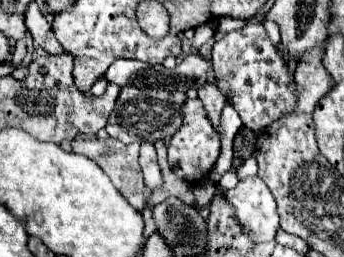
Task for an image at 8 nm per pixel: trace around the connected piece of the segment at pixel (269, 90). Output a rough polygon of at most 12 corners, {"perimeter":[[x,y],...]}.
{"perimeter":[[261,23],[213,47],[219,91],[245,127],[295,109],[295,79]]}

